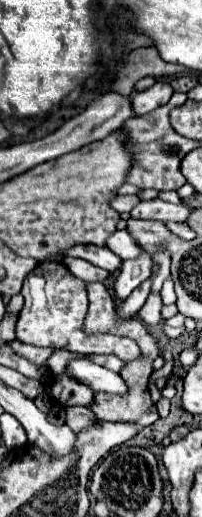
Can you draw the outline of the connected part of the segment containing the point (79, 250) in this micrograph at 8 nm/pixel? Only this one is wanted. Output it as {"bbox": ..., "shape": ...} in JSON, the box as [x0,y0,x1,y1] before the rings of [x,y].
{"bbox":[65,245,121,273],"shape":[[[75,245],[71,247],[71,251],[67,251],[65,255],[69,257],[79,257],[79,259],[85,259],[101,269],[107,269],[109,273],[117,271],[121,267],[121,259],[111,253],[107,247],[97,247],[97,245]]]}

